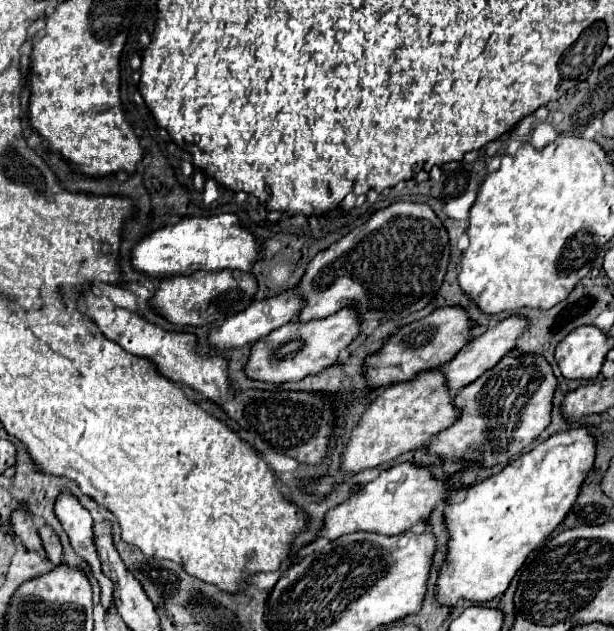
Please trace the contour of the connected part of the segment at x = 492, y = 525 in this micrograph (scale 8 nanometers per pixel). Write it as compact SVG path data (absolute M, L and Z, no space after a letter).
M587 426L569 428L565 432L557 432L549 436L545 442L537 444L527 454L519 456L511 464L507 464L499 474L469 486L467 496L459 504L449 504L445 508L445 518L451 534L449 556L445 566L441 568L437 580L437 600L439 604L455 606L459 598L485 602L509 588L509 582L527 560L529 552L543 546L547 536L565 520L569 508L577 502L577 492L581 492L581 484L591 472L593 460L593 434Z

